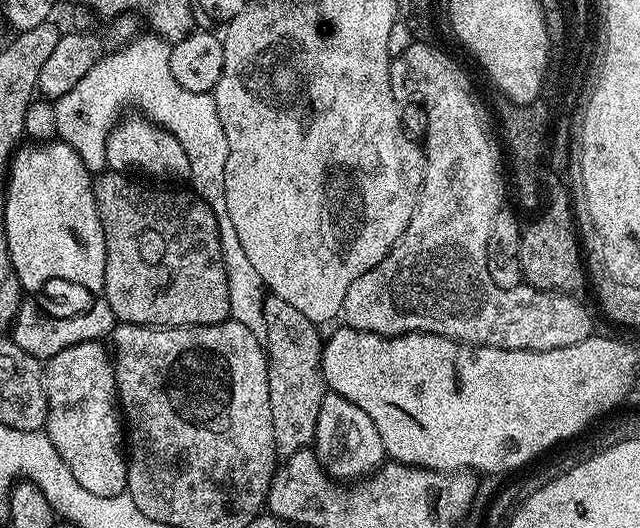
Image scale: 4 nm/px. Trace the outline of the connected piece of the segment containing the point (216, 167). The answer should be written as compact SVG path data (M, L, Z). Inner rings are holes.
M144 33L131 40L123 49L105 54L100 62L70 89L61 99L55 100L58 117L57 136L69 143L82 157L86 169L100 173L108 167L106 159L106 143L113 127L121 122L127 107L137 107L141 116L152 120L158 127L169 131L186 149L190 157L190 187L201 199L205 199L216 212L220 222L220 240L222 241L222 257L228 270L228 288L230 289L231 322L246 325L256 335L267 336L266 312L264 301L266 288L262 277L254 270L254 264L246 258L246 252L238 241L238 233L230 222L230 212L226 209L226 133L222 129L222 121L218 121L218 105L211 94L190 93L184 91L178 81L174 81L174 73L170 73L170 53L172 44L161 39L155 33Z

